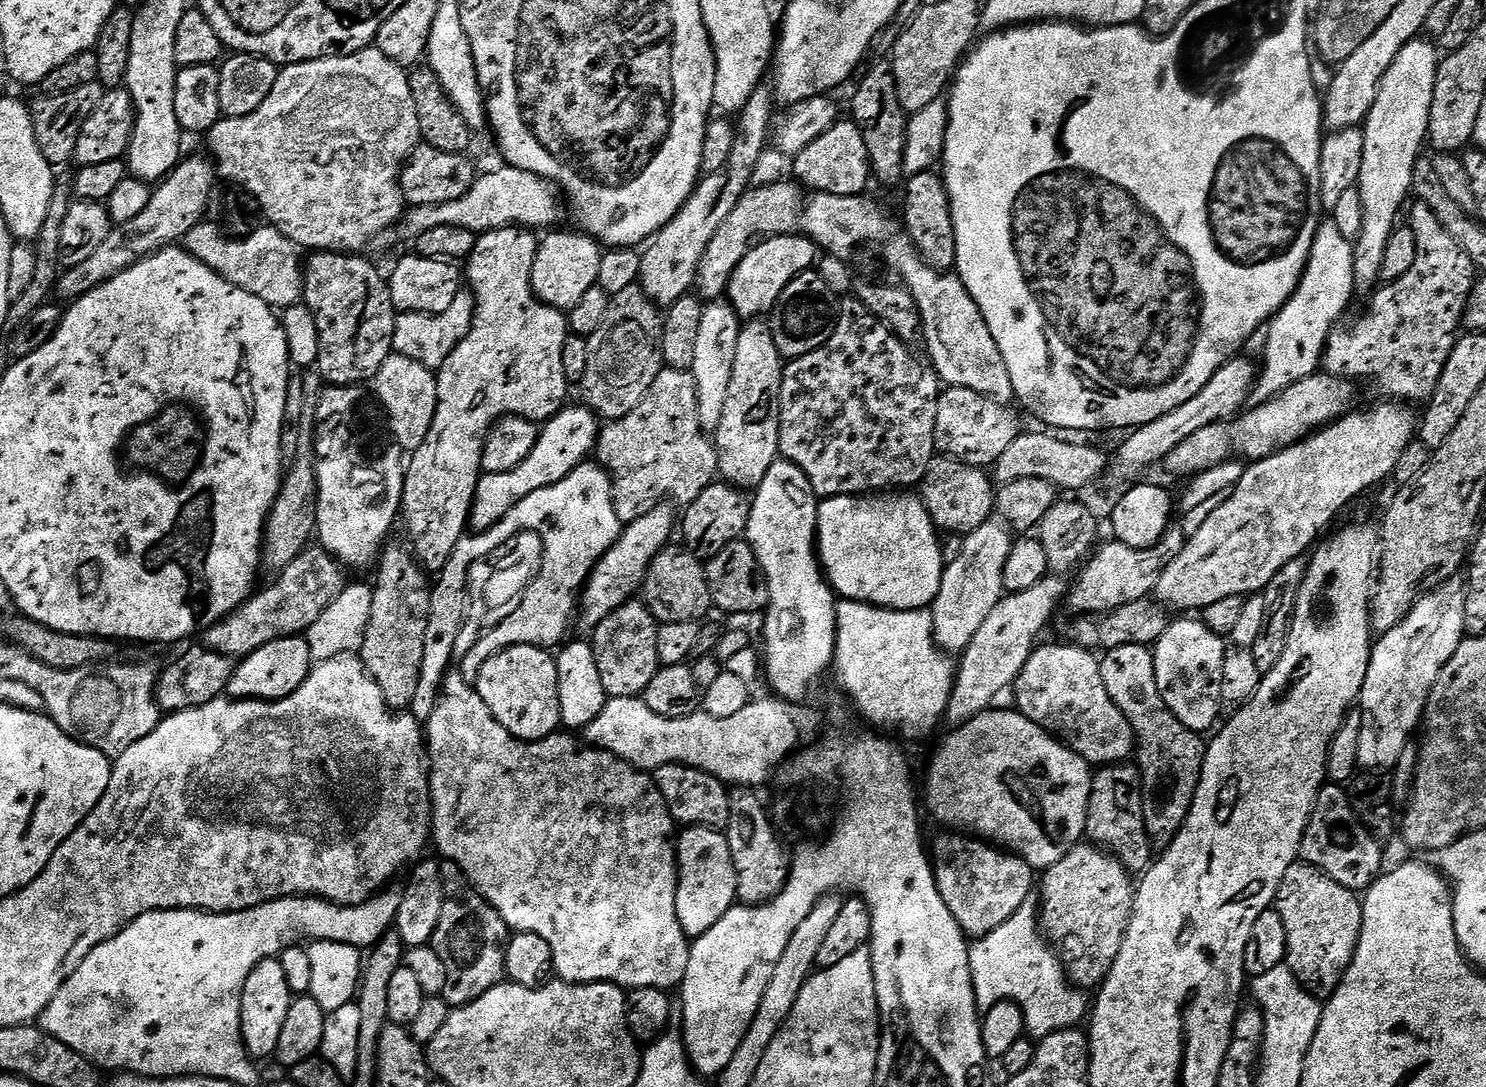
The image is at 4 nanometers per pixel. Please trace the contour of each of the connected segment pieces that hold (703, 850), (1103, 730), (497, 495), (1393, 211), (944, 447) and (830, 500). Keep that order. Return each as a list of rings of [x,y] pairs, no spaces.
[[[707,825],[690,826],[682,831],[679,833],[674,846],[675,863],[678,868],[676,894],[677,916],[687,939],[698,940],[711,927],[715,927],[722,916],[729,915],[729,912],[733,909],[731,907],[737,903],[736,896],[739,878],[735,870],[729,842],[725,833],[709,828]]]
[[[1064,660],[1064,664],[1029,664],[1026,662],[1028,672],[1024,673],[1024,680],[1020,681],[1020,693],[1015,696],[1024,696],[1024,700],[1028,700],[1028,704],[1032,704],[1032,712],[1036,712],[1036,725],[1044,729],[1045,732],[1051,734],[1060,743],[1067,746],[1071,752],[1076,752],[1081,756],[1089,766],[1097,766],[1096,764],[1120,764],[1123,760],[1133,759],[1134,756],[1134,737],[1132,735],[1132,724],[1124,717],[1124,711],[1120,709],[1119,703],[1108,693],[1108,688],[1104,685],[1104,676],[1102,672],[1101,661],[1098,660],[1092,664],[1092,660]]]
[[[561,407],[560,411],[545,423],[549,424],[544,424],[539,429],[537,444],[530,451],[529,457],[509,473],[485,475],[482,480],[483,491],[488,491],[498,503],[508,506],[534,494],[534,490],[542,490],[568,480],[574,469],[581,467],[587,461],[584,460],[587,456],[593,455],[597,446],[598,429],[592,425],[590,417],[592,416],[586,414],[581,407]]]
[[[1415,38],[1394,58],[1392,65],[1386,70],[1384,77],[1381,78],[1380,84],[1376,87],[1376,97],[1372,103],[1372,108],[1368,111],[1367,119],[1362,125],[1364,132],[1365,145],[1362,146],[1361,154],[1361,170],[1359,172],[1359,181],[1358,181],[1358,201],[1359,207],[1362,209],[1362,219],[1360,222],[1360,234],[1358,239],[1355,241],[1356,250],[1354,246],[1354,272],[1357,277],[1360,276],[1370,276],[1378,268],[1382,262],[1382,254],[1388,248],[1388,239],[1392,236],[1392,223],[1396,220],[1396,215],[1400,212],[1400,207],[1404,204],[1404,199],[1408,196],[1408,191],[1412,188],[1412,172],[1414,176],[1414,169],[1417,167],[1418,159],[1416,160],[1416,147],[1420,144],[1420,132],[1422,136],[1422,131],[1425,129],[1426,123],[1428,121],[1429,110],[1432,108],[1432,83],[1435,80],[1435,73],[1438,67],[1438,55],[1436,56],[1437,45],[1435,43],[1427,44],[1426,41],[1422,40],[1423,38]]]
[[[966,388],[941,391],[936,401],[936,450],[937,453],[971,468],[987,469],[995,464],[1013,439],[1018,435],[1016,424],[1008,408]]]
[[[865,494],[859,498],[854,496],[829,496],[819,505],[819,512],[815,516],[814,525],[820,535],[820,554],[818,560],[822,571],[837,597],[846,600],[856,600],[858,603],[872,604],[874,607],[892,609],[896,612],[914,611],[915,608],[926,608],[935,600],[940,583],[944,577],[946,559],[940,553],[940,544],[936,541],[938,529],[933,524],[930,514],[924,508],[924,501],[912,496],[888,496],[892,494]]]

